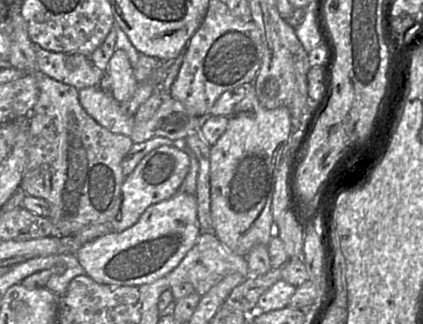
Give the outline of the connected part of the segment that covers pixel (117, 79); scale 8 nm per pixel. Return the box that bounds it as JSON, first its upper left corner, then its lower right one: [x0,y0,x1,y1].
[107,50,138,103]

